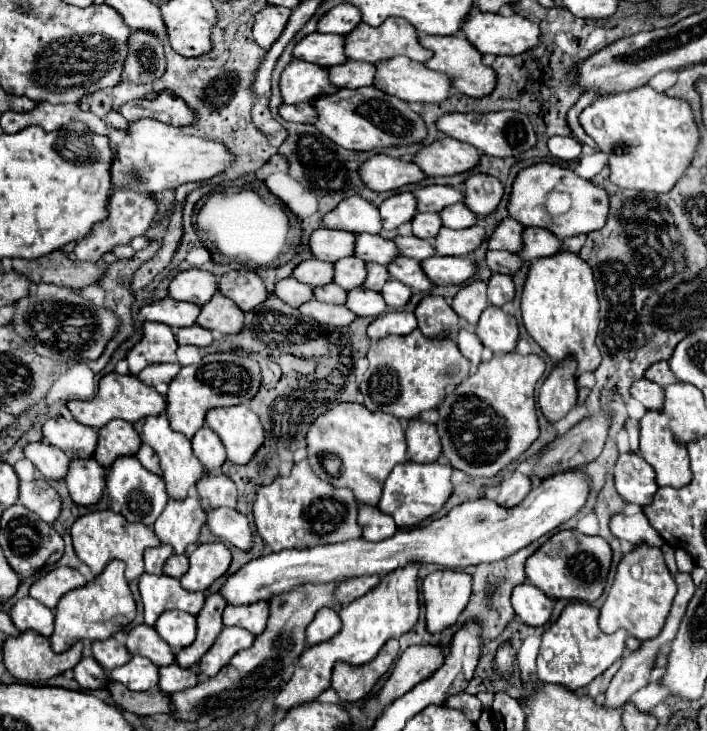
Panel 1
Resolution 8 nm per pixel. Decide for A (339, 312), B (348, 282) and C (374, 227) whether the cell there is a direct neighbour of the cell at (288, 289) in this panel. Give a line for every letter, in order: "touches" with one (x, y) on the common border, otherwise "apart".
A: touches (305, 302)
B: apart
C: apart

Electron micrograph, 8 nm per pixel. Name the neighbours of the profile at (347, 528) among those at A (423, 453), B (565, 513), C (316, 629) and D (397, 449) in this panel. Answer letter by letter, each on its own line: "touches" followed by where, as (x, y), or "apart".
A: apart
B: touches (316, 545)
C: apart
D: touches (331, 483)

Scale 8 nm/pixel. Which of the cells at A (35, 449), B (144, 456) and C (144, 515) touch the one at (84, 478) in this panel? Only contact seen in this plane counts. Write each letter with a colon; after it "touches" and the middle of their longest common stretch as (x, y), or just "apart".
A: touches (67, 468)
B: apart
C: touches (104, 480)

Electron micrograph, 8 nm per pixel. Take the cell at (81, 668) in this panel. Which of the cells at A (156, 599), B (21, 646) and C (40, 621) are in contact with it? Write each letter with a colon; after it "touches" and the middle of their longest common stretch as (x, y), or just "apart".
A: apart
B: touches (75, 664)
C: apart

